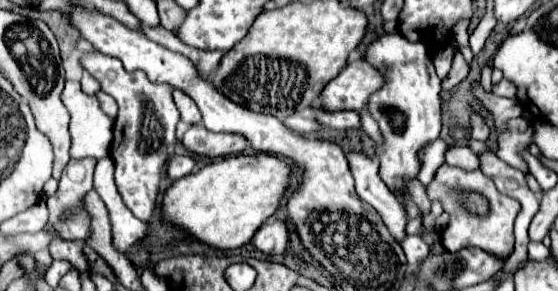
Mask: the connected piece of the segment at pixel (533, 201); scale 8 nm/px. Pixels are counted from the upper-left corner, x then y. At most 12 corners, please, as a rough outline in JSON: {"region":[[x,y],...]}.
{"region":[[494,152],[480,154],[482,172],[534,216],[540,202],[520,170]]}

